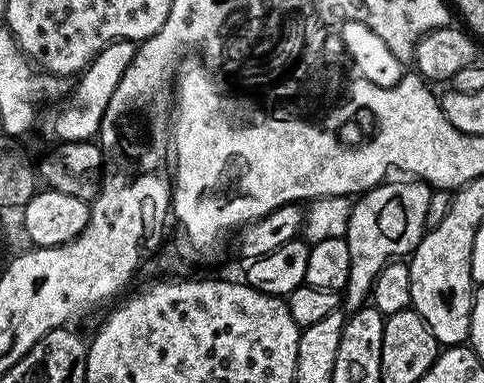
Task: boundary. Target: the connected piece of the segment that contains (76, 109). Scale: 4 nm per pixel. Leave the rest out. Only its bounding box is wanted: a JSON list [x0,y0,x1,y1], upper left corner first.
[51,39,136,143]

